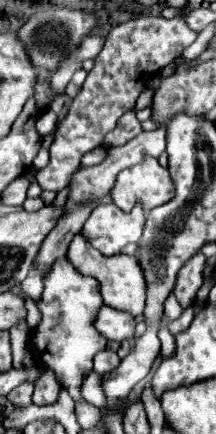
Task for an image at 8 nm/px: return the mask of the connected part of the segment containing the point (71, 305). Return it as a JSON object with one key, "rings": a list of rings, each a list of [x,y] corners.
{"rings":[[[66,257],[58,259],[50,273],[44,277],[44,291],[38,303],[38,309],[42,311],[42,323],[32,333],[32,355],[38,363],[48,365],[56,373],[58,383],[70,393],[76,403],[84,401],[80,389],[84,377],[92,371],[94,355],[108,343],[92,325],[92,317],[96,315],[96,309],[100,309],[100,305],[102,297],[96,279],[76,273]]]}

